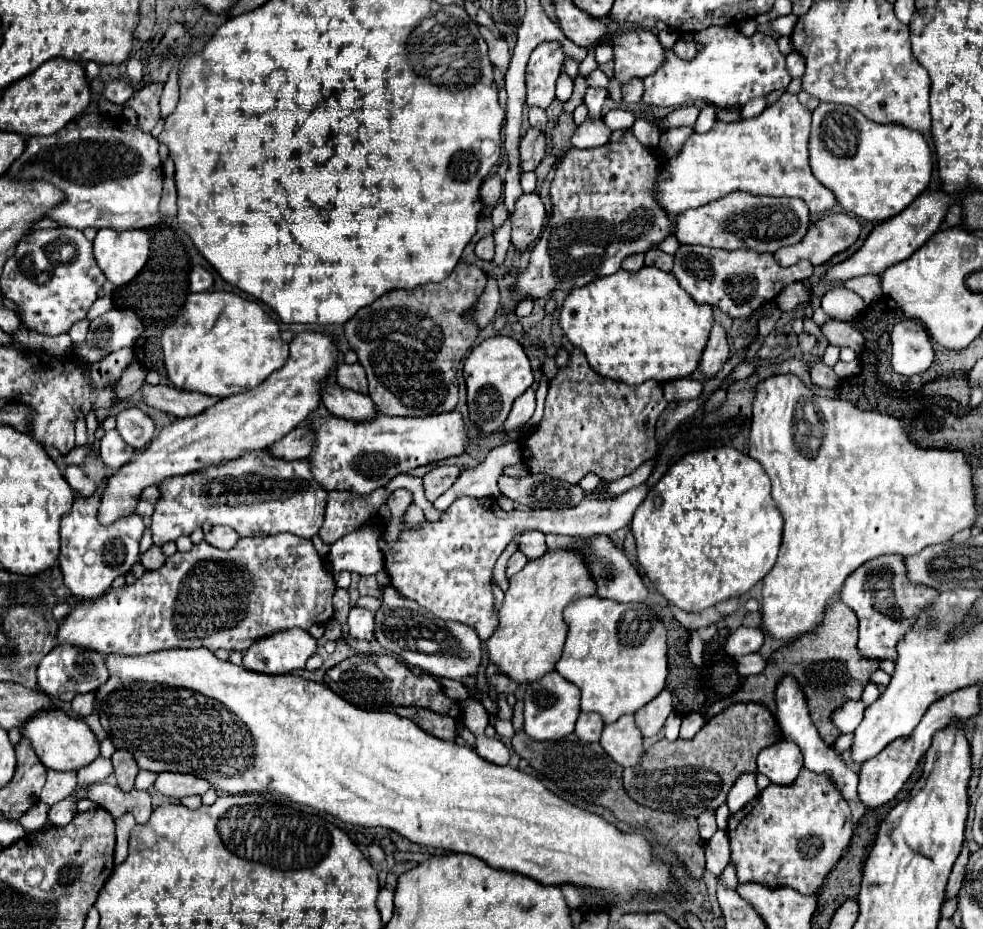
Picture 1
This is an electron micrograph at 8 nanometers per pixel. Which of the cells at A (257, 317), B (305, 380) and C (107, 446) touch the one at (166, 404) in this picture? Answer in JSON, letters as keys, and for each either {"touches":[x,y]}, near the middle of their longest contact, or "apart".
{"A":{"touches":[194,391]},"B":{"touches":[200,413]},"C":"apart"}

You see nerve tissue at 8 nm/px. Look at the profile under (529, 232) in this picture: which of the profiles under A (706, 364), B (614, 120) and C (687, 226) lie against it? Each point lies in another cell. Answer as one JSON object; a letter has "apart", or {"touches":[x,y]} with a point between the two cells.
{"A":"apart","B":"apart","C":"apart"}

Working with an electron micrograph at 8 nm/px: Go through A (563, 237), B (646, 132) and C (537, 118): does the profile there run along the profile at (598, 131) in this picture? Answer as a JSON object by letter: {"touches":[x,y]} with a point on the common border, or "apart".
{"A":{"touches":[591,147]},"B":"apart","C":"apart"}

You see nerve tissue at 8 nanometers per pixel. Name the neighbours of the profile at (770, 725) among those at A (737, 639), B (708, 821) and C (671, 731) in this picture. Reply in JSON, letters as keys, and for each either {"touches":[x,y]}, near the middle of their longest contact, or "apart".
{"A":"apart","B":{"touches":[705,811]},"C":{"touches":[669,739]}}

